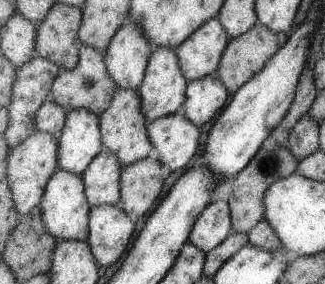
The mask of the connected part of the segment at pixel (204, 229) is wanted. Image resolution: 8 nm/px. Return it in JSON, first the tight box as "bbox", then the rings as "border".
{"bbox":[189,200,232,253],"border":[[[228,200],[212,202],[192,228],[189,242],[208,253],[218,247],[232,230],[232,210]]]}

